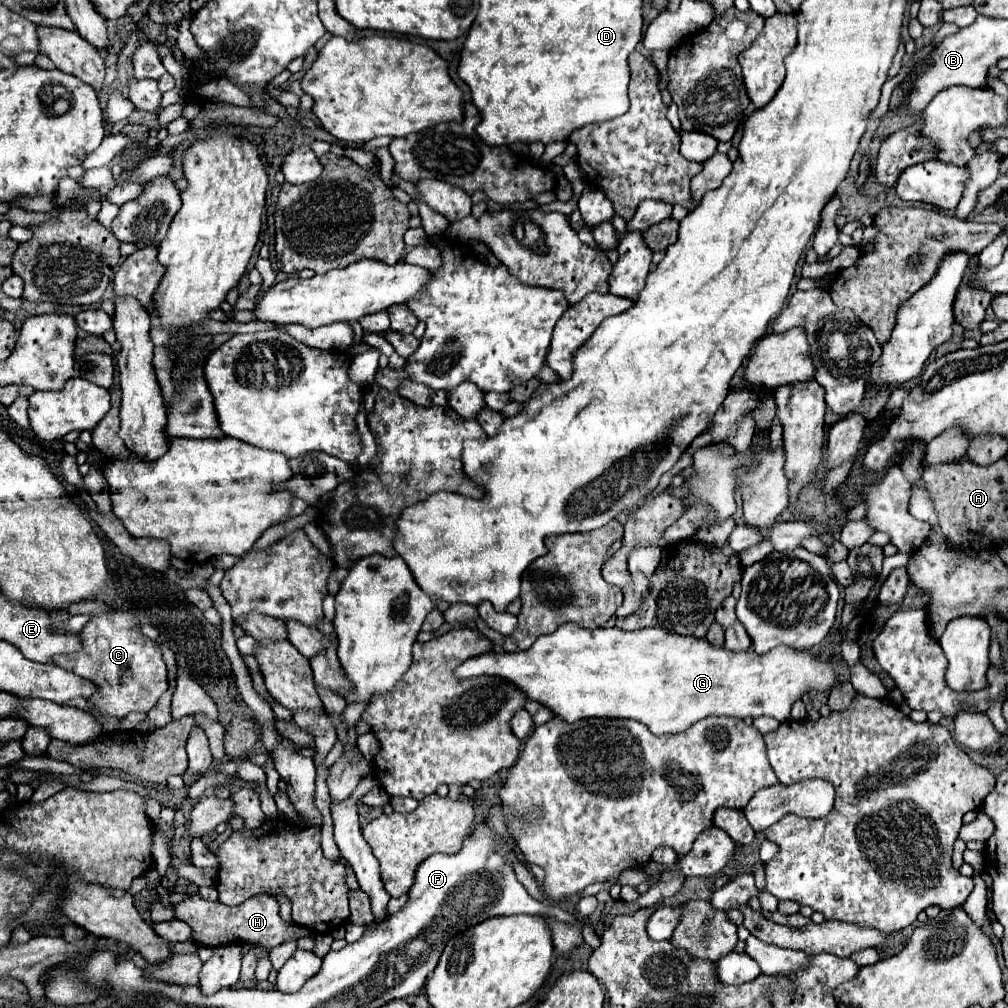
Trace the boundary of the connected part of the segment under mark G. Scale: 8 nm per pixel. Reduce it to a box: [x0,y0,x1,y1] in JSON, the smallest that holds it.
[455,623,839,735]

